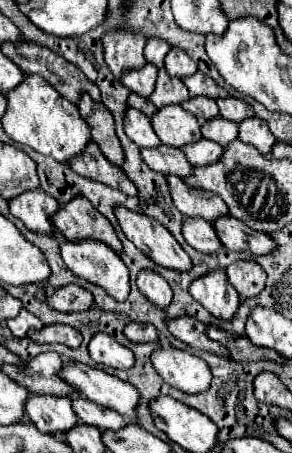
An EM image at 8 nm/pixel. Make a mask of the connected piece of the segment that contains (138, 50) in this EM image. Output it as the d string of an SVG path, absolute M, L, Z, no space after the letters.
M110 29L108 33L102 35L104 57L116 79L120 79L126 69L136 69L146 63L144 59L146 41L148 37L136 35L134 31L126 29Z

